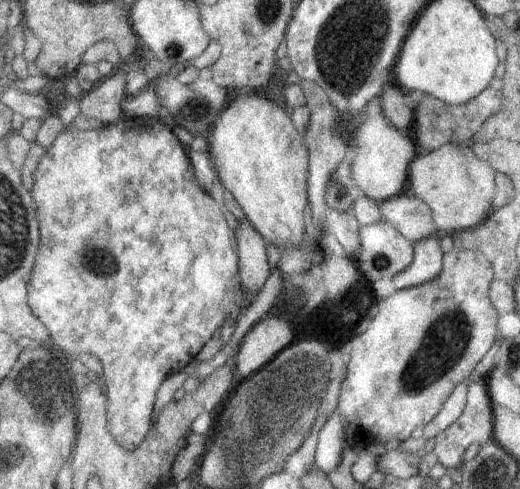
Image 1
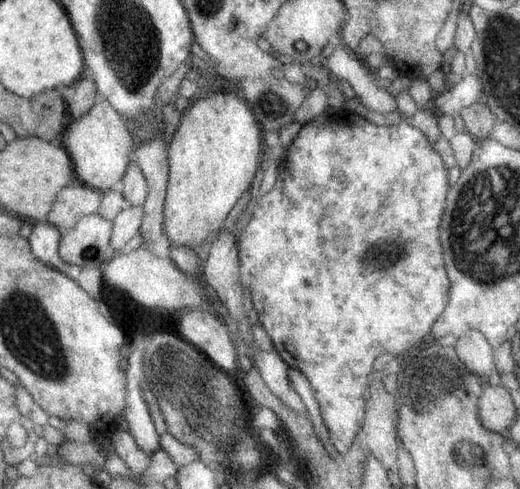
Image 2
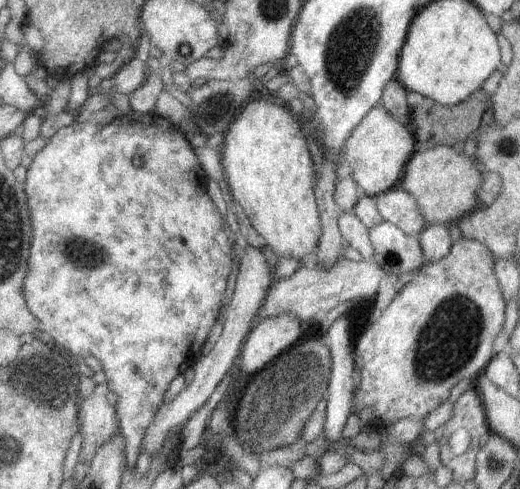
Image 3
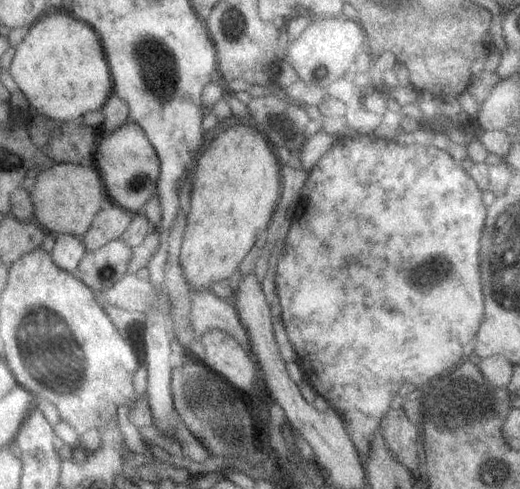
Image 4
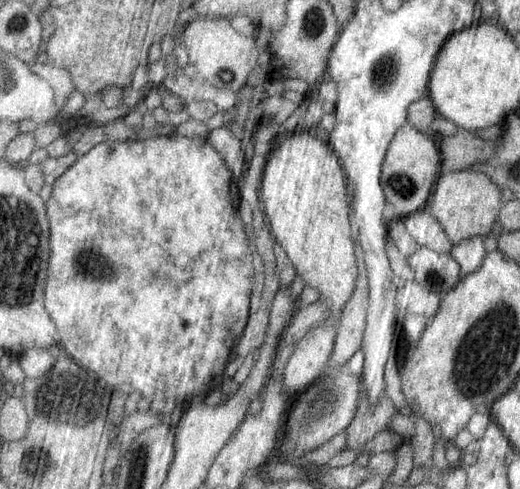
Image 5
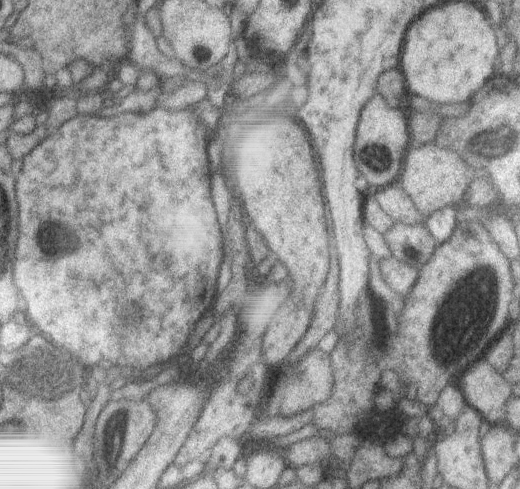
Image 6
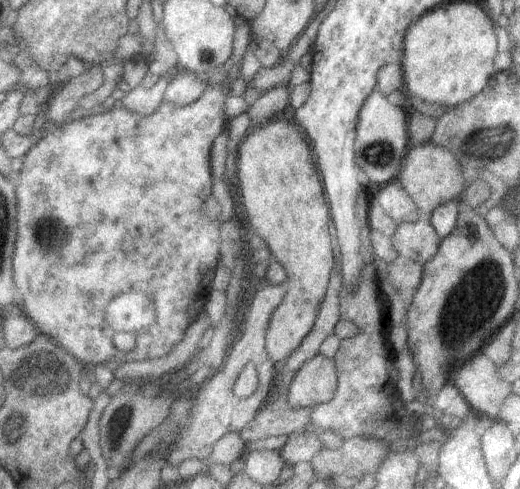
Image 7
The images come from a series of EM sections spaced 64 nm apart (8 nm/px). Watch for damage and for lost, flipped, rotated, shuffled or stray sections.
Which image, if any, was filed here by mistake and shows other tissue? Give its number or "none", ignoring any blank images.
none

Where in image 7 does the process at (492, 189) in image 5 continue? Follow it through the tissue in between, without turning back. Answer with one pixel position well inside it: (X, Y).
(430, 175)

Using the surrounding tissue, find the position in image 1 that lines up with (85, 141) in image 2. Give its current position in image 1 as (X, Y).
(393, 148)

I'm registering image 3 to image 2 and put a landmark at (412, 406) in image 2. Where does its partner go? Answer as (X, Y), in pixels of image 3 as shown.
(61, 408)

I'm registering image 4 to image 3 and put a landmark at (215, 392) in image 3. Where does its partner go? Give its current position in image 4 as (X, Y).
(286, 414)

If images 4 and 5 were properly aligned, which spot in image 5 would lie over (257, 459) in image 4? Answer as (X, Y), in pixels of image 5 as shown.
(271, 462)

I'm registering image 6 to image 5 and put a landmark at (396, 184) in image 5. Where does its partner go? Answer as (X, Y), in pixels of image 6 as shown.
(367, 159)

